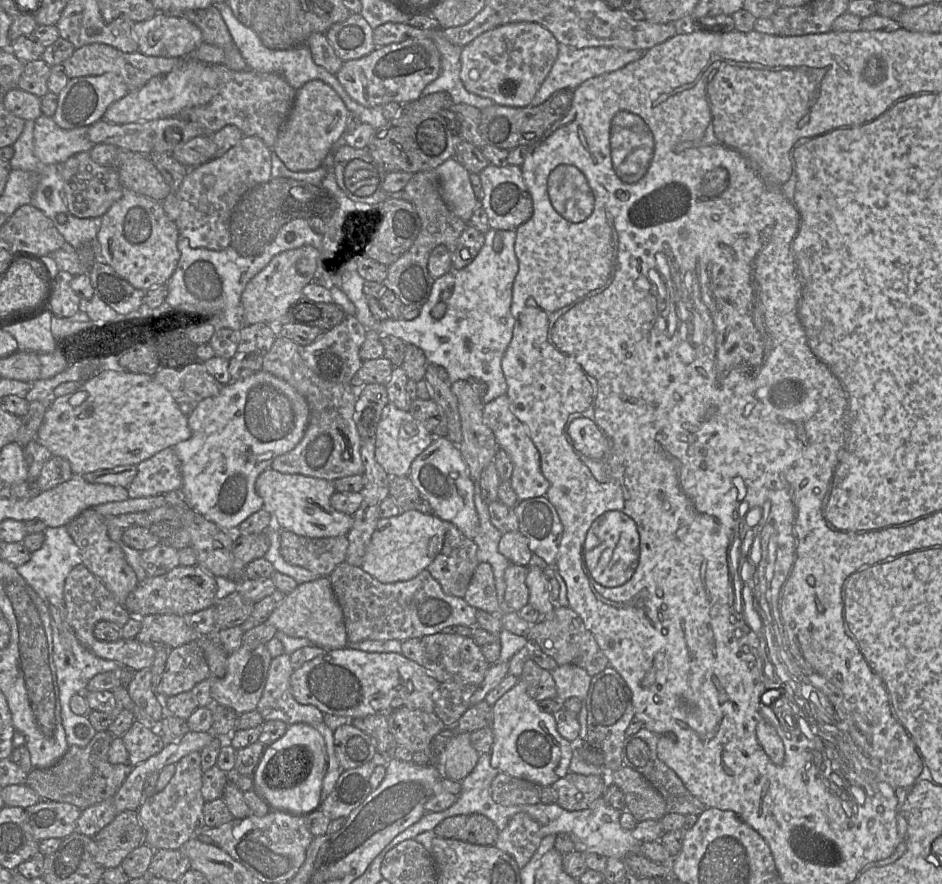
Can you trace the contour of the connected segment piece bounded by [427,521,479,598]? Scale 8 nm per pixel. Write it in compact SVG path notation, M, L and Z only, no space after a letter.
M445 521L443 547L427 570L447 595L463 598L479 564L477 545L452 523Z

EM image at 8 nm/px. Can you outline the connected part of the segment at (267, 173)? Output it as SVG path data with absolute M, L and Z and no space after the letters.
M244 136L221 157L189 168L178 191L169 193L162 201L166 215L176 224L179 235L188 239L191 248L221 251L230 245L230 220L235 206L249 190L271 179L271 150L259 137Z

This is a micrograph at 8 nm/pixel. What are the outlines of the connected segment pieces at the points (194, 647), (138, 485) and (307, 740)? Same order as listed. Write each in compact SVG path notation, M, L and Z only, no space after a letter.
M191 641L170 649L161 682L157 688L157 695L160 698L167 698L182 692L191 691L196 684L208 677L210 677L210 670L205 659L204 651L199 642Z
M169 447L137 465L137 475L127 490L129 498L144 498L181 489L182 484L181 461L174 447Z
M323 721L315 727L305 723L295 723L288 725L286 733L281 738L265 746L264 758L253 776L253 789L268 803L271 810L307 815L320 808L320 794L325 775L328 770L340 768L334 750L333 732Z

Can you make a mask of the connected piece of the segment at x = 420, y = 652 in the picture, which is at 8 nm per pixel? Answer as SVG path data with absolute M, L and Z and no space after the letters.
M436 633L402 641L401 653L423 666L438 681L434 713L446 728L455 727L460 717L471 706L470 698L483 682L491 666L472 637Z

